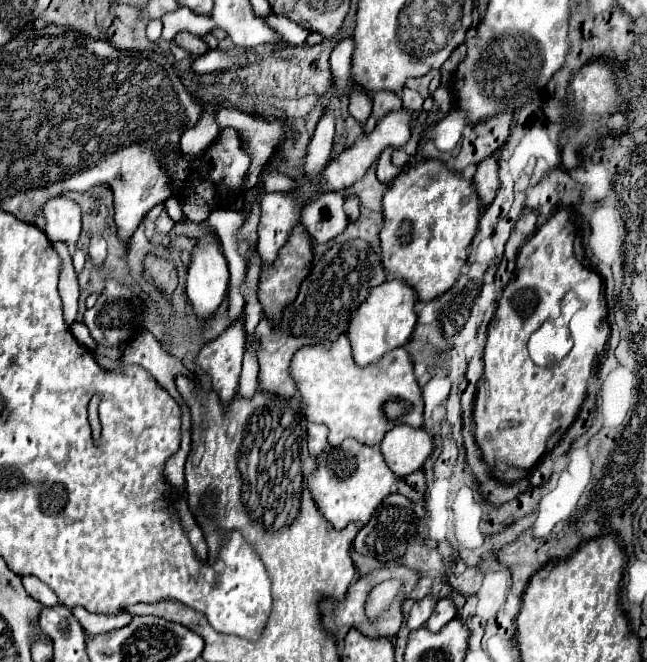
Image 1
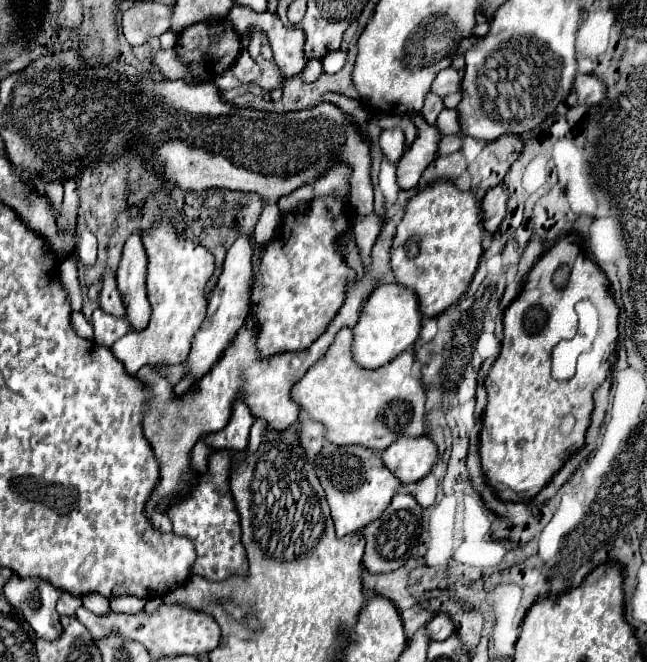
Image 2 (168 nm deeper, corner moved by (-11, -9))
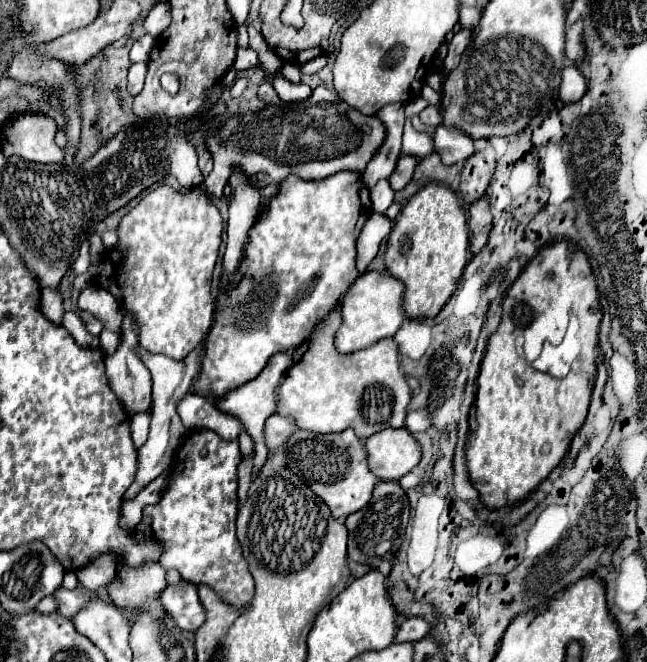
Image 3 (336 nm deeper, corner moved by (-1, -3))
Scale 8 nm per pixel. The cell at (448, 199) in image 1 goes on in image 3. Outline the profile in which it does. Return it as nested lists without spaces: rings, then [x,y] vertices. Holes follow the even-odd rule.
[[[438,183],[420,189],[400,211],[386,249],[386,271],[404,283],[406,317],[436,317],[454,293],[468,263],[468,223],[458,195]]]

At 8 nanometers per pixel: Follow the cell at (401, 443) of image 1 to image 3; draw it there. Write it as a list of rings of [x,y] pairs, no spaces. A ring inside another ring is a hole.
[[[384,429],[366,439],[366,453],[368,453],[370,471],[380,481],[398,481],[418,465],[422,449],[420,443],[406,429]]]

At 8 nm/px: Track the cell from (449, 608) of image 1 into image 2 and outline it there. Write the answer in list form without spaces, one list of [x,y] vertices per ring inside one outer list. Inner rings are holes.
[[[440,613],[426,625],[426,629],[428,629],[428,635],[432,641],[444,641],[454,633],[454,623],[452,623],[450,615]]]

